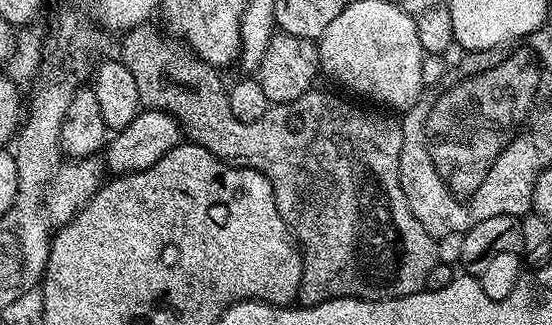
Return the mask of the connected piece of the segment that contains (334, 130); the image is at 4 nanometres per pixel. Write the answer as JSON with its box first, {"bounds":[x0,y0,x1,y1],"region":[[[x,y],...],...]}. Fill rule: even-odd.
{"bounds":[117,22,440,306],"region":[[[155,22],[138,24],[136,28],[131,28],[127,32],[122,33],[120,40],[123,41],[120,42],[119,52],[117,52],[118,59],[122,60],[125,66],[129,66],[130,72],[133,73],[133,79],[137,81],[137,94],[139,95],[140,105],[144,109],[152,108],[172,116],[182,126],[183,135],[190,143],[201,145],[202,148],[212,152],[219,160],[224,160],[224,158],[253,158],[257,162],[265,162],[267,148],[265,148],[265,154],[263,154],[263,142],[265,142],[265,146],[269,142],[269,164],[254,164],[254,166],[257,166],[258,172],[265,174],[265,178],[269,178],[269,182],[273,186],[273,198],[277,202],[277,210],[288,228],[291,229],[291,234],[299,245],[299,251],[303,254],[303,273],[301,274],[301,286],[299,287],[299,295],[297,297],[300,305],[310,306],[312,304],[320,304],[321,302],[329,302],[330,300],[346,299],[396,300],[402,296],[411,296],[415,292],[421,292],[426,289],[429,270],[433,270],[433,266],[440,263],[437,240],[436,237],[427,233],[425,226],[421,226],[421,222],[417,222],[417,218],[413,218],[413,210],[401,190],[399,163],[401,162],[403,125],[398,119],[394,120],[391,117],[394,115],[388,114],[383,110],[372,110],[370,107],[367,107],[368,109],[358,108],[357,105],[350,104],[349,101],[342,100],[341,97],[334,96],[331,92],[312,90],[301,94],[301,98],[293,98],[293,102],[271,104],[267,112],[261,114],[261,118],[257,118],[257,122],[237,122],[237,118],[233,118],[233,110],[229,110],[229,102],[225,95],[225,83],[223,84],[222,78],[215,73],[218,71],[212,65],[199,59],[190,48],[172,39],[158,23],[156,24]]]}

